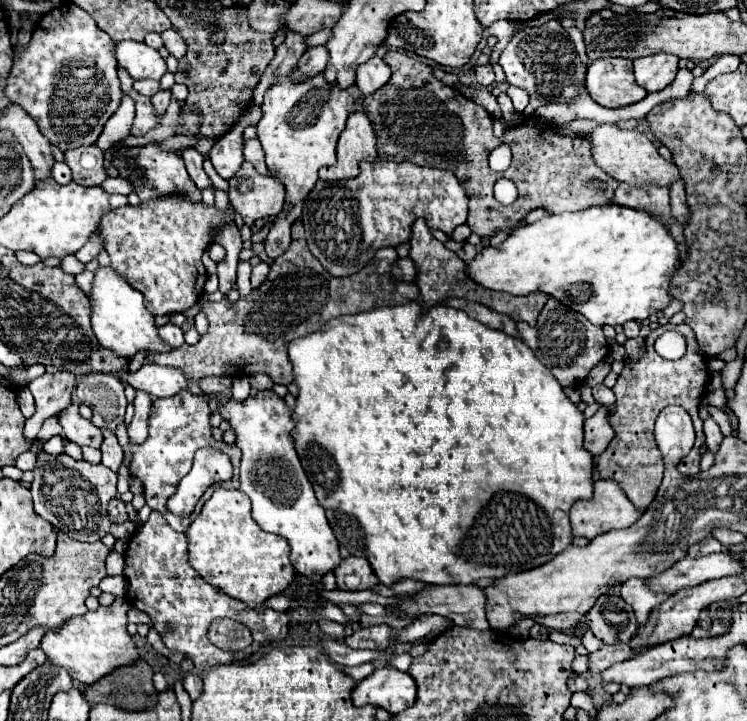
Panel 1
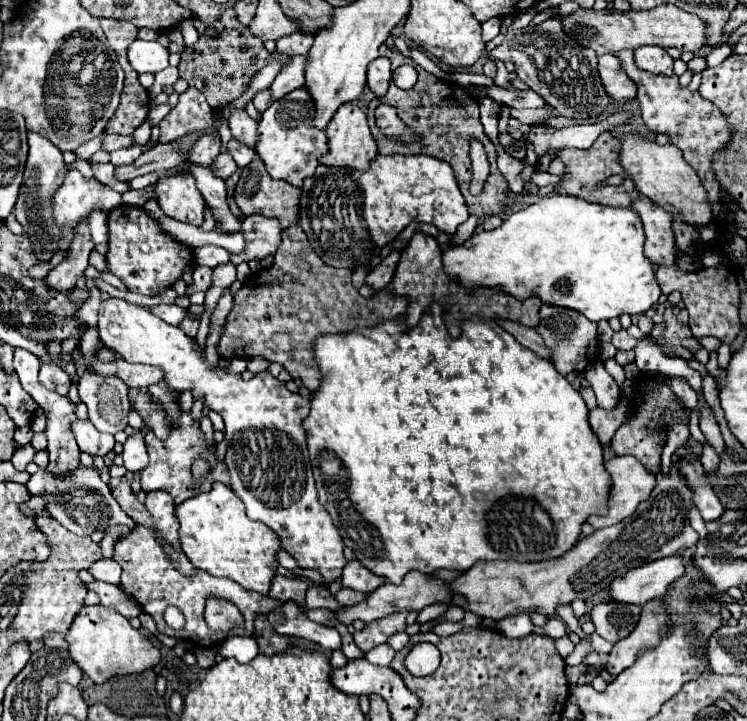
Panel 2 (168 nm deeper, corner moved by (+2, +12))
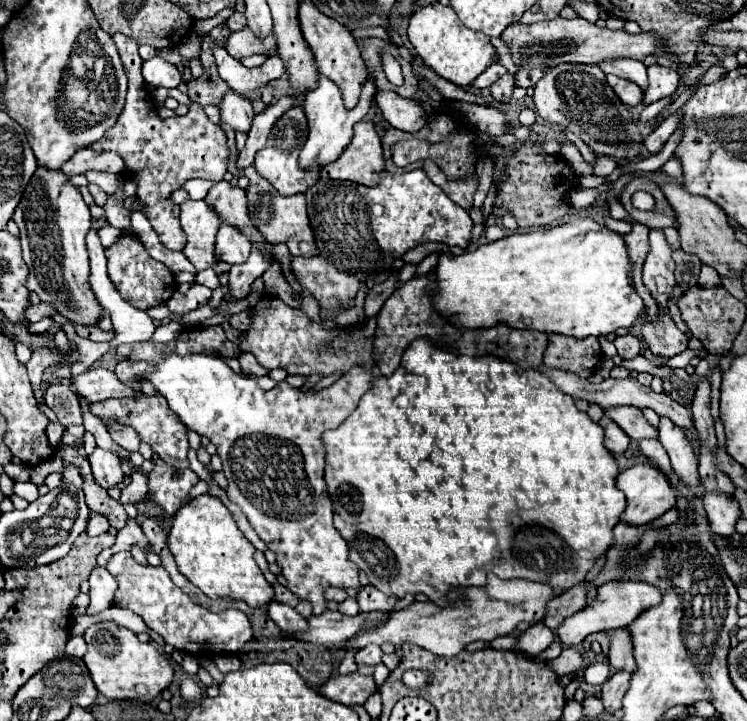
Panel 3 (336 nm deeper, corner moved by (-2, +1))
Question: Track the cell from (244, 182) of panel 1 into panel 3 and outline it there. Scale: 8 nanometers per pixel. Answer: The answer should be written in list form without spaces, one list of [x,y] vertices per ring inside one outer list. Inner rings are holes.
[[[248,167],[244,175],[250,179],[248,185],[248,213],[252,223],[260,229],[260,233],[266,237],[268,243],[284,243],[290,249],[292,257],[314,257],[318,255],[316,251],[316,241],[310,229],[308,213],[306,213],[306,199],[304,195],[292,195],[292,197],[282,197],[266,179],[258,175],[254,167]]]

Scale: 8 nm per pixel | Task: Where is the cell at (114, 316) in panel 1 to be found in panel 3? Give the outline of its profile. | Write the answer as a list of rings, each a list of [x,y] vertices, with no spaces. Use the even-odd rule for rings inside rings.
[[[150,341],[134,343],[132,347],[134,347],[134,349],[132,349],[132,355],[128,357],[132,363],[136,363],[136,361],[152,361],[152,363],[156,365],[156,371],[150,373],[148,379],[152,381],[152,385],[156,387],[156,391],[166,397],[170,409],[182,419],[182,423],[184,423],[188,429],[196,431],[198,435],[208,437],[210,443],[214,443],[214,445],[218,447],[218,455],[220,455],[222,465],[224,465],[224,475],[226,475],[226,479],[228,479],[228,489],[226,489],[226,493],[228,493],[230,501],[234,501],[236,505],[242,507],[242,511],[244,511],[244,515],[248,517],[250,525],[256,529],[256,533],[260,535],[260,539],[268,545],[268,549],[276,553],[276,563],[280,565],[282,575],[284,575],[284,579],[286,579],[286,589],[292,591],[296,597],[308,599],[308,601],[314,603],[314,601],[320,601],[320,599],[322,599],[322,597],[320,597],[322,585],[326,585],[326,587],[342,587],[342,589],[360,587],[360,583],[358,583],[358,567],[348,561],[348,545],[346,545],[344,539],[338,535],[338,531],[334,529],[334,523],[332,523],[334,511],[332,511],[332,501],[330,501],[328,495],[326,495],[326,483],[324,483],[324,443],[322,443],[322,433],[328,431],[328,429],[340,427],[340,423],[356,409],[356,403],[360,401],[360,397],[368,391],[368,387],[372,387],[374,373],[372,373],[372,371],[364,371],[364,367],[352,367],[352,371],[348,371],[348,375],[342,375],[336,383],[332,383],[330,387],[326,387],[326,389],[322,389],[322,391],[300,391],[300,389],[292,387],[292,385],[286,383],[286,381],[278,383],[278,385],[276,385],[274,389],[270,389],[270,391],[264,391],[264,389],[260,389],[260,387],[256,385],[254,377],[244,377],[244,375],[240,375],[240,373],[234,373],[220,357],[212,357],[212,355],[184,355],[184,357],[180,357],[180,355],[170,355],[170,353],[166,353],[166,345],[164,345],[164,343],[150,343]]]

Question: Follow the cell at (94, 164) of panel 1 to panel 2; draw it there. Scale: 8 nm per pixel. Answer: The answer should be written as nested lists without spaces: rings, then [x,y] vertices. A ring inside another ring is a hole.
[[[90,162],[90,166],[92,166],[92,172],[94,172],[96,180],[104,182],[106,186],[110,186],[112,190],[116,190],[120,194],[128,190],[128,186],[124,182],[120,182],[120,180],[114,178],[114,166],[110,162],[108,164],[94,164],[94,162]]]

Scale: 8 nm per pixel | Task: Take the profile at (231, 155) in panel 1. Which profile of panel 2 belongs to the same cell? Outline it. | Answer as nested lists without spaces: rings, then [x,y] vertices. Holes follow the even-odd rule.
[[[220,152],[220,156],[216,156],[216,160],[212,164],[212,170],[216,176],[226,180],[228,176],[232,176],[238,170],[238,166],[236,166],[234,158],[230,156],[230,152]]]

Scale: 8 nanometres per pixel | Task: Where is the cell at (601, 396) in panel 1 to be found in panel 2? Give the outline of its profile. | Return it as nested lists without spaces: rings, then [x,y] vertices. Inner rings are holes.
[[[594,362],[586,372],[584,378],[590,382],[592,390],[596,392],[598,398],[598,406],[600,408],[614,408],[620,400],[620,390],[616,386],[616,382],[612,380],[612,376],[604,370],[602,362]]]

